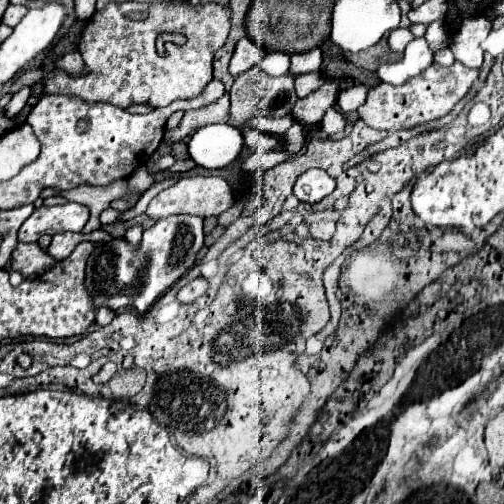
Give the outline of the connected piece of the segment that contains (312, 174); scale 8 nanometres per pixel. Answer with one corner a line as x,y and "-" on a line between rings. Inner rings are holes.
311,168
295,182
295,196
301,202
321,202
335,190
335,180
321,168

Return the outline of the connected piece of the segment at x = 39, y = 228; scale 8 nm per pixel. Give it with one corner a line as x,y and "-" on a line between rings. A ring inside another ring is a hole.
67,202
63,206
41,206
35,208
33,214
23,222
19,228
21,242
37,242
43,234
57,234
57,232
81,232
89,218
89,208
77,202

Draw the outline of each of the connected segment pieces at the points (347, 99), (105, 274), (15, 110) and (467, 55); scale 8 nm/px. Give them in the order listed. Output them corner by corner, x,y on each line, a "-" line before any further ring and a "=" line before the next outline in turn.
351,86
351,88
345,88
337,94
337,106
343,110
343,112
351,112
351,110
357,110
359,104
363,104
365,100
365,94
367,94
367,86
=
171,216
155,222
151,228
143,232
141,248
133,248
127,240
117,238
107,244
95,244
95,252
87,260
87,278
85,286
97,308
107,306
113,310
121,310
127,306
135,306
139,314
147,312
147,308
165,294
195,262
197,252
203,248
203,218
199,216
=
29,87
22,88
19,92
15,93
4,108
4,114
8,118
15,118
21,110
26,106
27,100
31,95
31,89
=
485,16
465,18
449,44
455,60
469,68
481,68
483,64
481,42
489,36
489,32
491,32
491,22

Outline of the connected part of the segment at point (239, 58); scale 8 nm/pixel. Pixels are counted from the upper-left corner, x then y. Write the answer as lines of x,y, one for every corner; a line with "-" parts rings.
241,38
233,52
233,58
229,64
229,74
235,78
235,76
251,70
253,66
257,66
263,60
263,56
265,56
265,52
251,38

